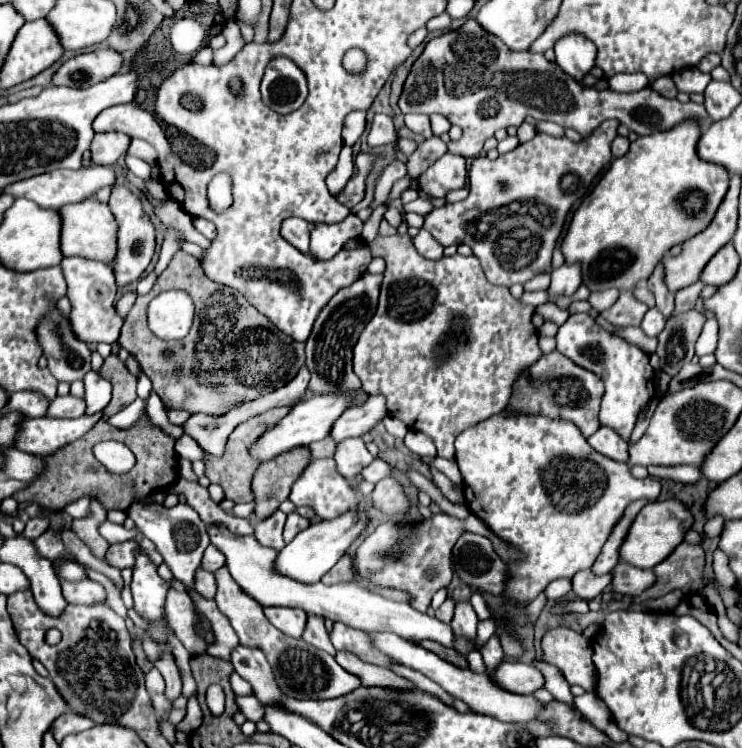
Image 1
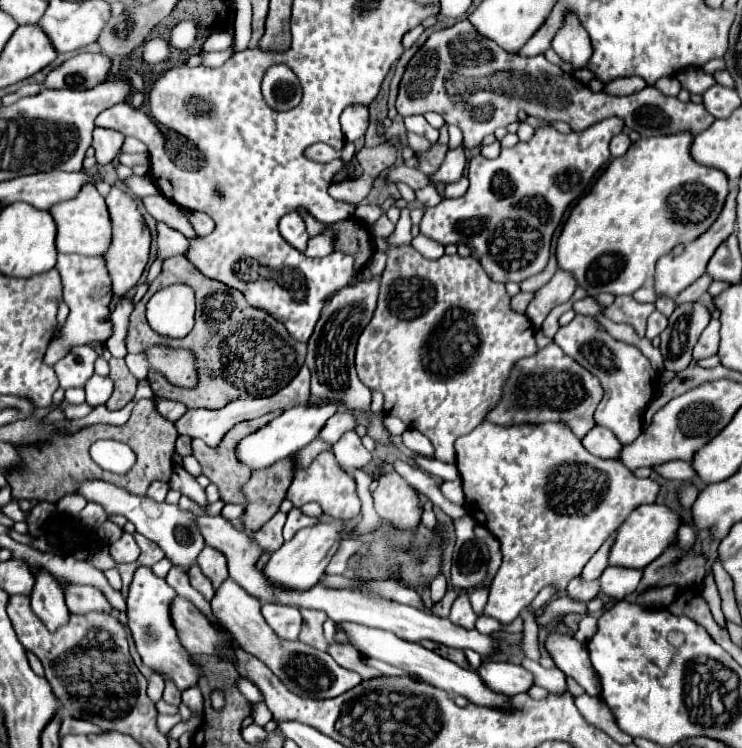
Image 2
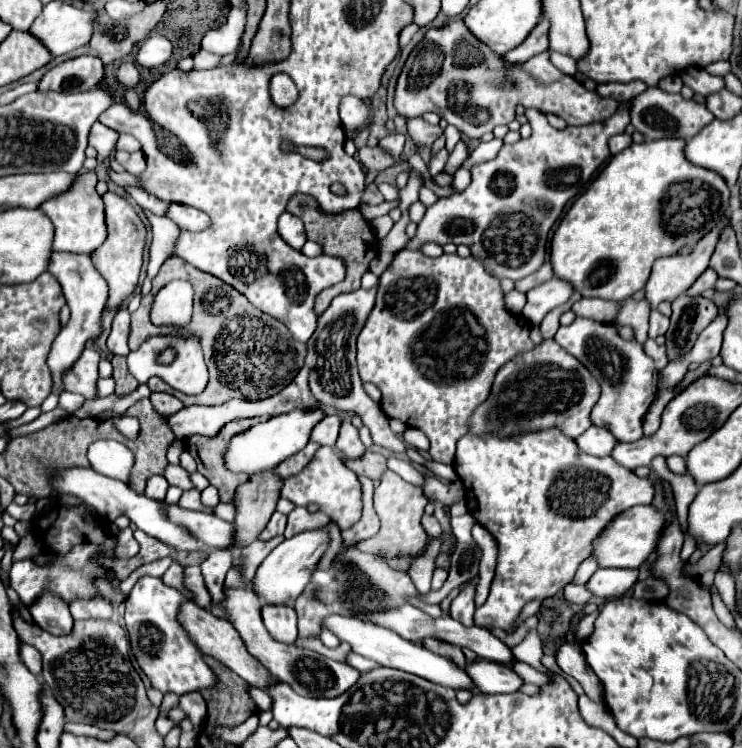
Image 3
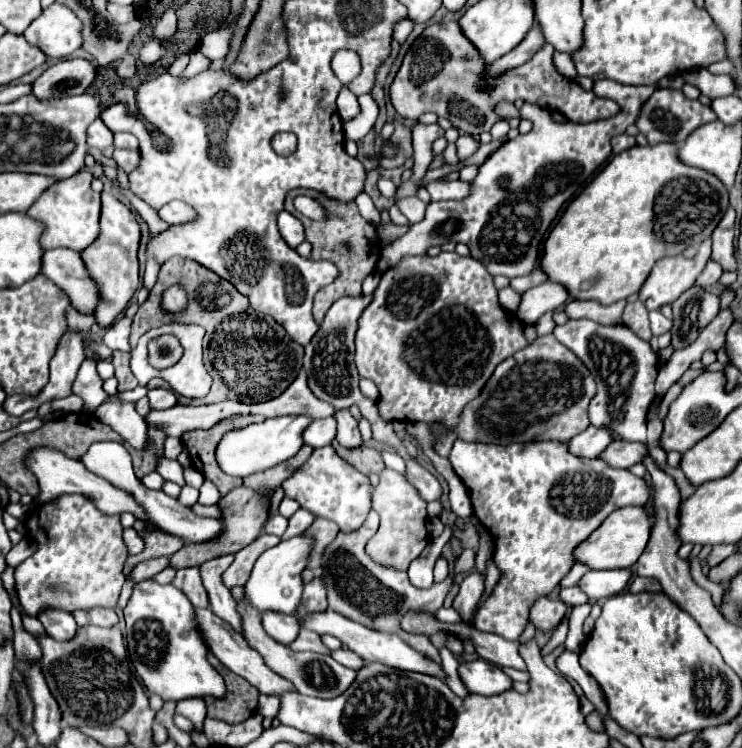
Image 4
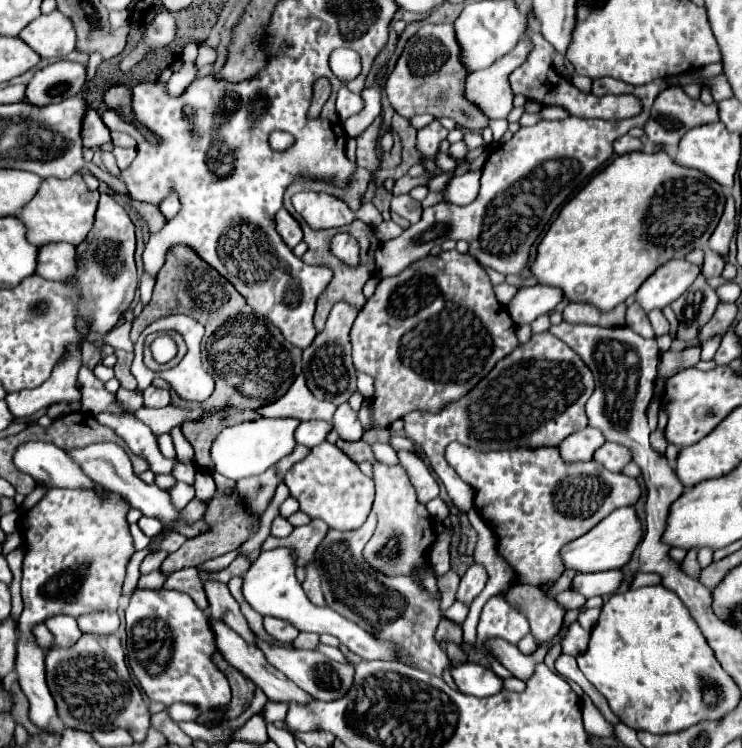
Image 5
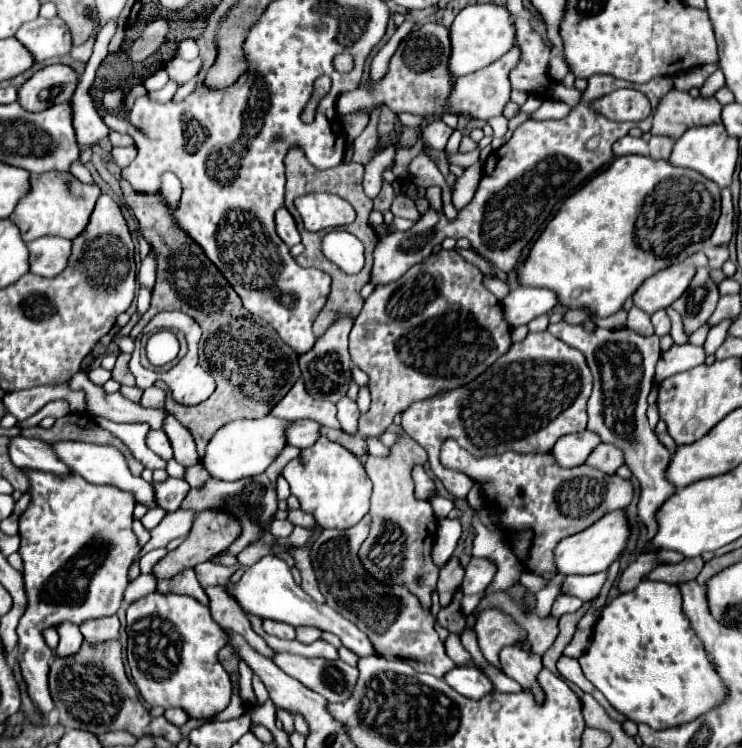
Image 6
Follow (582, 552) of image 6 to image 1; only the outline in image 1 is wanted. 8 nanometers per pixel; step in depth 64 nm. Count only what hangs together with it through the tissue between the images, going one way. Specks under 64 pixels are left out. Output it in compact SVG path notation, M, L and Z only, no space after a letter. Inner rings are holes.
M676 500L650 502L646 504L634 518L624 542L618 548L618 556L622 562L628 562L636 568L652 568L660 564L684 538L684 532L692 526L692 514L684 504Z

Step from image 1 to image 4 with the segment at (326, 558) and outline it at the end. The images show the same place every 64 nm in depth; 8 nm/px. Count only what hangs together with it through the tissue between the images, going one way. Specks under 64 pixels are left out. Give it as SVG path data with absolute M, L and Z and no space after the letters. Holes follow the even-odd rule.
M294 536L290 540L282 540L278 546L266 550L254 564L252 574L244 586L244 594L248 602L258 610L258 612L280 612L288 614L300 620L298 608L302 602L302 578L300 572L306 566L306 558L310 552L312 540L306 536Z

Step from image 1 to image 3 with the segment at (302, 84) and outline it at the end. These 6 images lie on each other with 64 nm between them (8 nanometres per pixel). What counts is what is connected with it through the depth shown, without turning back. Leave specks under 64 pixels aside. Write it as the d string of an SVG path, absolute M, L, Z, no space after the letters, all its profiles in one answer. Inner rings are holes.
M276 74L270 82L270 94L278 106L290 106L296 100L296 86L286 74Z

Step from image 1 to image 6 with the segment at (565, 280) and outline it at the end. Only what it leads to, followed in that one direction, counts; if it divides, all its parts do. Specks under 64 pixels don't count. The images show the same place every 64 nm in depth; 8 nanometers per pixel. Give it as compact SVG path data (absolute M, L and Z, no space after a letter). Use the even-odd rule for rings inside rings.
M516 288L502 300L504 320L516 328L528 324L532 318L550 312L556 306L558 298L552 290L546 288Z

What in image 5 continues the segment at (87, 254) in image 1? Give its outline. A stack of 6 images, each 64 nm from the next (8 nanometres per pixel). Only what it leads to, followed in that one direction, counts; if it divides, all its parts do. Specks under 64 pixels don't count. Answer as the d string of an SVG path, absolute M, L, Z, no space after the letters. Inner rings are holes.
M74 174L72 178L44 178L36 196L16 214L20 222L26 226L26 240L34 246L44 242L70 242L80 244L88 230L92 228L92 218L98 204L98 190L90 190L80 174Z

